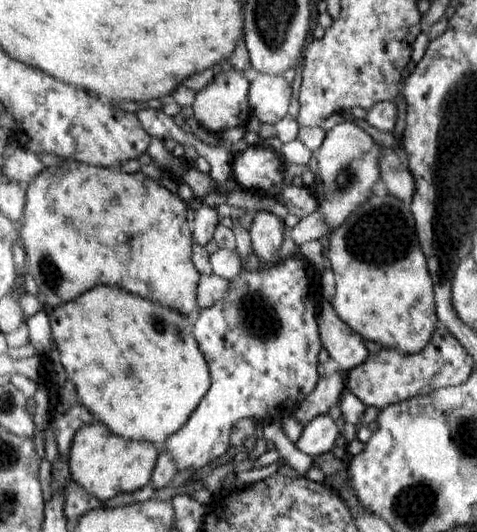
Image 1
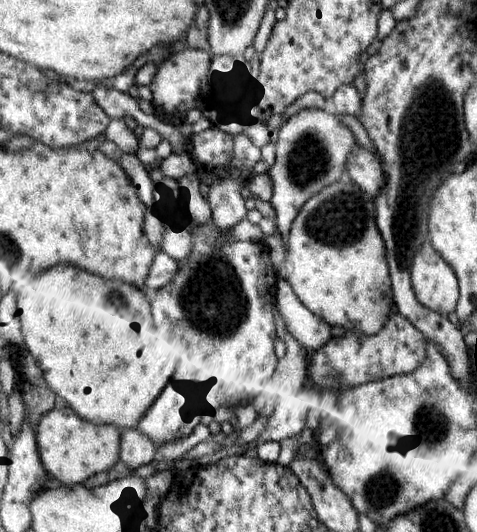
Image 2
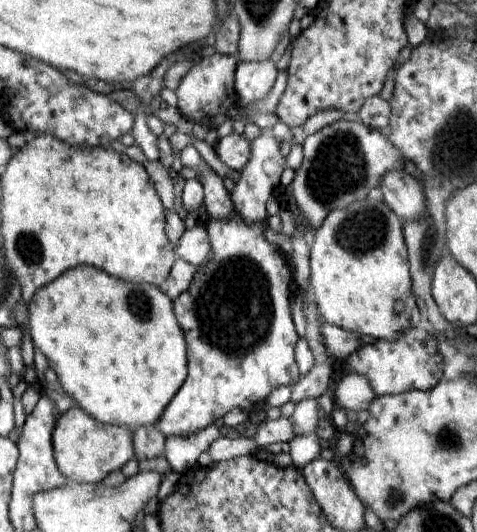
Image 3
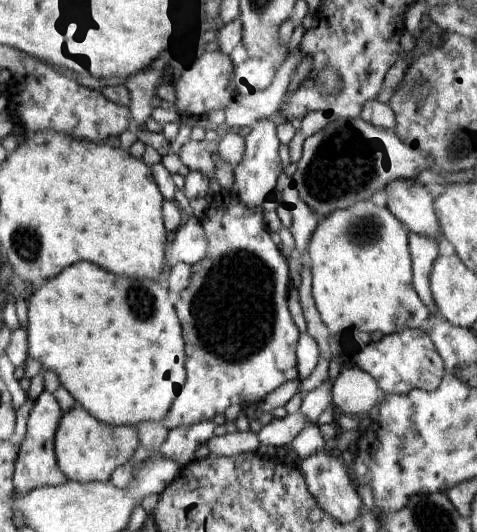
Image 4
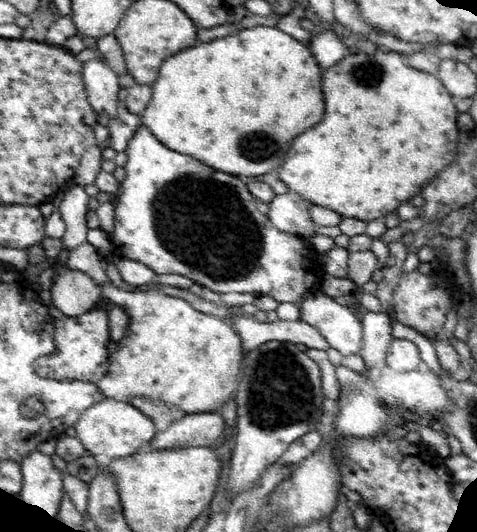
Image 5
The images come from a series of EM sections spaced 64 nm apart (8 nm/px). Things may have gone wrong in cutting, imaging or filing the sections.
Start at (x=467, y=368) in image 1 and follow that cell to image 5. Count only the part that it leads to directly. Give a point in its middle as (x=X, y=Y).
(x=79, y=353)

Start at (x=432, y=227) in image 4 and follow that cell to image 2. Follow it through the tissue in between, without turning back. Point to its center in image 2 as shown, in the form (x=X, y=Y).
(x=365, y=169)

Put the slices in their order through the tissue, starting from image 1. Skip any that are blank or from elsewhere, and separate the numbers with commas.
1, 2, 3, 4, 5

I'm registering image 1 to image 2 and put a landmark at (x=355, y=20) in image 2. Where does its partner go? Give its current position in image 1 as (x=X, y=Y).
(x=395, y=36)

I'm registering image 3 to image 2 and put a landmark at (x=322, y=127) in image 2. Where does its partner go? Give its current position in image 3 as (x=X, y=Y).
(x=348, y=138)

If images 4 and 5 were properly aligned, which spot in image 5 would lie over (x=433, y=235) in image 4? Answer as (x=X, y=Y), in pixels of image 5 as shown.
(x=174, y=435)

